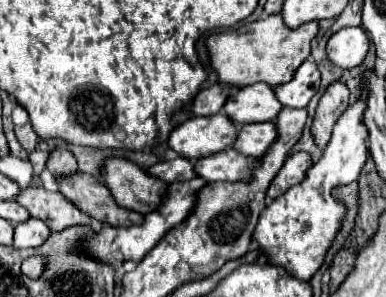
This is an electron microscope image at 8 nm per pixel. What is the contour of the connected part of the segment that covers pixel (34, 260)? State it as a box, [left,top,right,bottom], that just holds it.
[22,257,46,277]

